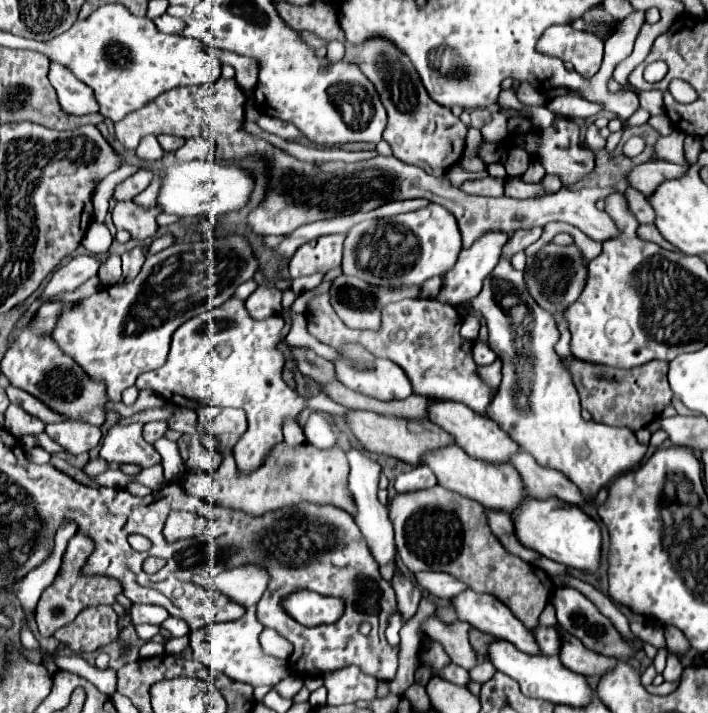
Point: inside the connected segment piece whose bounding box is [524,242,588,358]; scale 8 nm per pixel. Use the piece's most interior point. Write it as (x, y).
(555, 276)

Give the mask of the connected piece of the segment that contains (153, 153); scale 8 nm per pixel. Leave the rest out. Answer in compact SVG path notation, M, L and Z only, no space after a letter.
M144 136L144 140L136 148L136 154L144 160L158 160L158 158L164 156L164 150L160 148L156 136Z

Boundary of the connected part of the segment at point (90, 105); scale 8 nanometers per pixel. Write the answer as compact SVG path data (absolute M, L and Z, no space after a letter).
M50 60L48 78L58 92L58 102L64 112L74 116L98 112L94 92L86 84L82 84L76 76L72 76L72 72L66 70L62 64L54 64L54 60Z

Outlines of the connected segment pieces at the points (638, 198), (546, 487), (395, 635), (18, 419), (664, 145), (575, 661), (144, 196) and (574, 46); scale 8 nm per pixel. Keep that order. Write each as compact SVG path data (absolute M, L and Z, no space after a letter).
M628 188L626 190L626 202L628 202L628 210L636 216L638 222L642 224L652 224L654 222L654 210L650 206L650 202L634 188Z
M514 452L514 460L510 460L510 464L522 476L522 484L526 484L526 492L530 492L532 498L544 500L548 496L556 496L560 500L566 500L568 504L584 502L584 496L566 476L550 468L542 468L540 464L534 462L530 454Z
M398 613L392 614L388 621L388 626L385 631L385 636L391 646L397 646L400 642L399 631L401 629L401 622L398 622L400 615Z
M10 404L6 410L6 422L4 422L6 432L12 436L24 436L24 434L40 434L44 432L44 422L26 414L20 406Z
M674 130L670 136L662 136L656 142L656 154L662 156L664 160L670 160L670 162L676 162L676 164L688 164L682 144L684 144L684 134Z
M562 632L562 664L582 676L602 676L606 670L614 666L614 660L596 652L590 652L578 638Z
M154 176L154 180L150 182L150 186L148 186L144 192L140 192L140 194L134 198L134 202L140 204L140 206L144 206L144 208L154 206L154 204L156 204L156 198L158 198L160 184L162 184L162 176Z
M550 26L536 44L538 52L570 62L582 78L592 78L602 64L604 44L600 38L578 32L572 26Z

